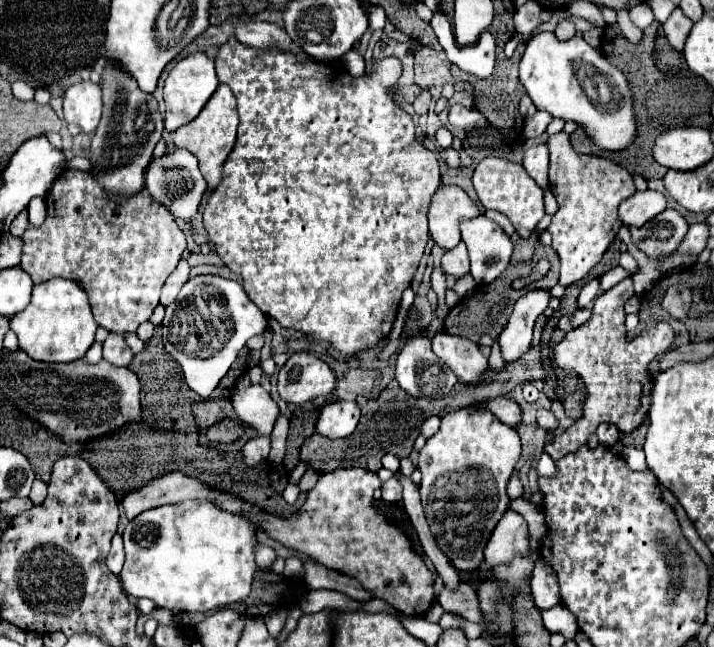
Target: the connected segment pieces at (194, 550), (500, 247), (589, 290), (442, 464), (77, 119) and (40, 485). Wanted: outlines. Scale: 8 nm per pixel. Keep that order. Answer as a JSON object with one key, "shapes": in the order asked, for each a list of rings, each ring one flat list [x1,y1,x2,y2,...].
{"shapes":[[[181,501,149,509,129,521,123,531,125,565,121,583,127,595,155,601,157,607,207,613,237,601,251,593,257,571,257,527,237,513,217,509,213,501]],[[485,215,461,223,461,237,469,249,471,275,477,283,495,281,507,267,513,251,509,235]],[[599,278,593,279,581,289,581,295,579,295,579,307,587,307,593,299,595,299,595,295,599,293]],[[481,405,453,409,441,417,439,431,427,439,419,451,419,471,423,473,421,501,427,523,437,545,459,571,481,567,483,547,489,533,509,507,505,493,509,477,521,455,521,441,513,427,497,421]],[[79,81,63,95,63,115,67,123,81,127,81,133,93,133,101,117,101,91,93,81]],[[35,479,29,499,31,499,35,505,39,505,39,503,43,503,43,501,45,501,45,497,47,497,47,483,43,483,41,479]]]}

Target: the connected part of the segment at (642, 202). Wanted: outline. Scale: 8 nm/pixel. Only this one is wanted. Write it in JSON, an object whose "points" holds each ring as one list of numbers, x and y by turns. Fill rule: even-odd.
{"points":[[645,189,635,191,629,199,625,199,619,207,619,217,623,225,635,225,641,227,655,215,659,215,667,207,667,197,659,191]]}

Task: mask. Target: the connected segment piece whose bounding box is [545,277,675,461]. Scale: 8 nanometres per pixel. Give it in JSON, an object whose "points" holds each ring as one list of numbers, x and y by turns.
{"points":[[631,277,619,281,609,291,601,293,593,305,593,317,585,325,569,331,561,343,555,345,555,363,561,369,575,371,587,389,587,401,583,407,583,417,575,421,559,439,553,439,545,445,545,453,549,453,555,461,575,453,581,445,587,445,589,437,597,431,599,423,613,423,619,431,633,431,649,411,649,393,653,387,653,379,649,377,647,365,657,355,665,353,673,343,673,329,667,322,644,331,635,341,625,339,625,301,633,297]]}

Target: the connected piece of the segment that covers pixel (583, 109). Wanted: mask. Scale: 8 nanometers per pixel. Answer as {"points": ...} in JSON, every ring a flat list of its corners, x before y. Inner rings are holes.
{"points":[[553,31,533,35,525,43,525,53,519,63,519,81,537,109,551,113,553,117,561,117,565,121,571,119,579,123,601,149,621,151,631,145,635,137,635,115,627,79,609,61,603,61,597,49,587,45,583,37,557,41,557,35],[587,79,597,85,601,81,607,83,607,103,603,101,599,91,597,99,589,97,585,89]]}

